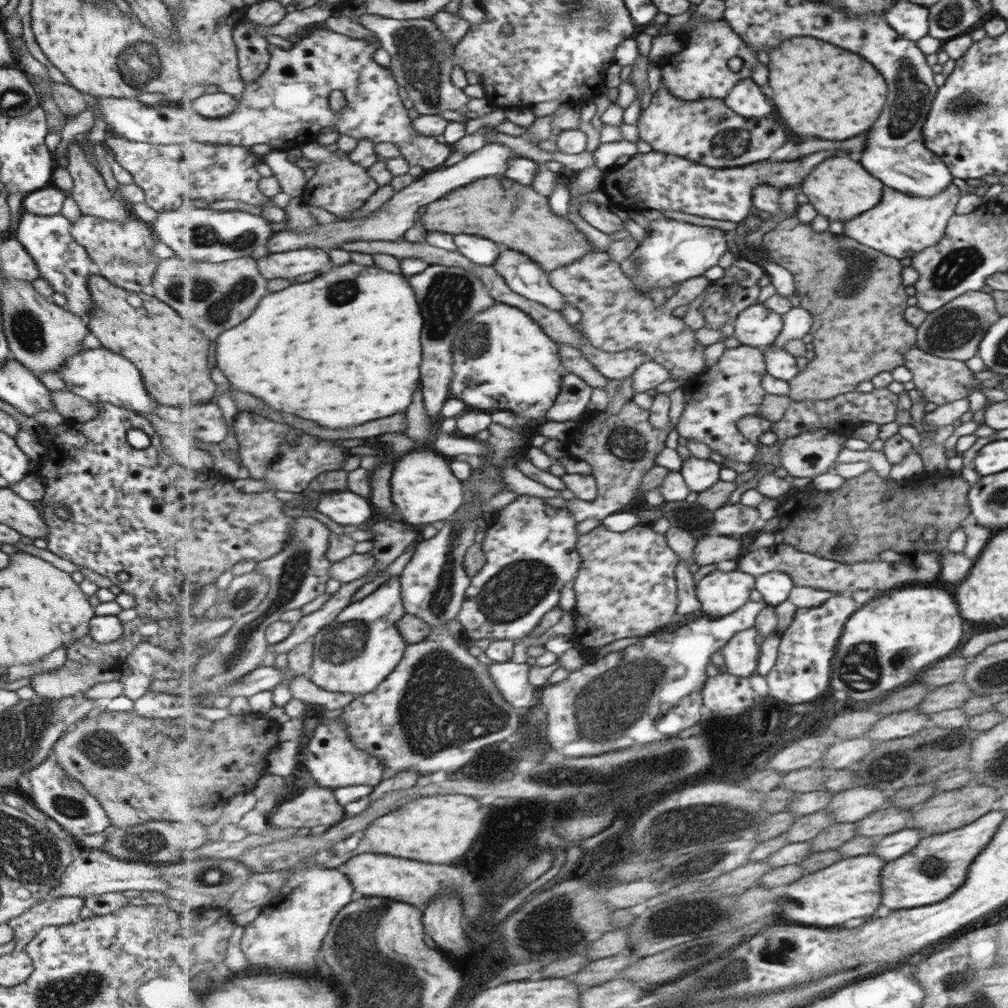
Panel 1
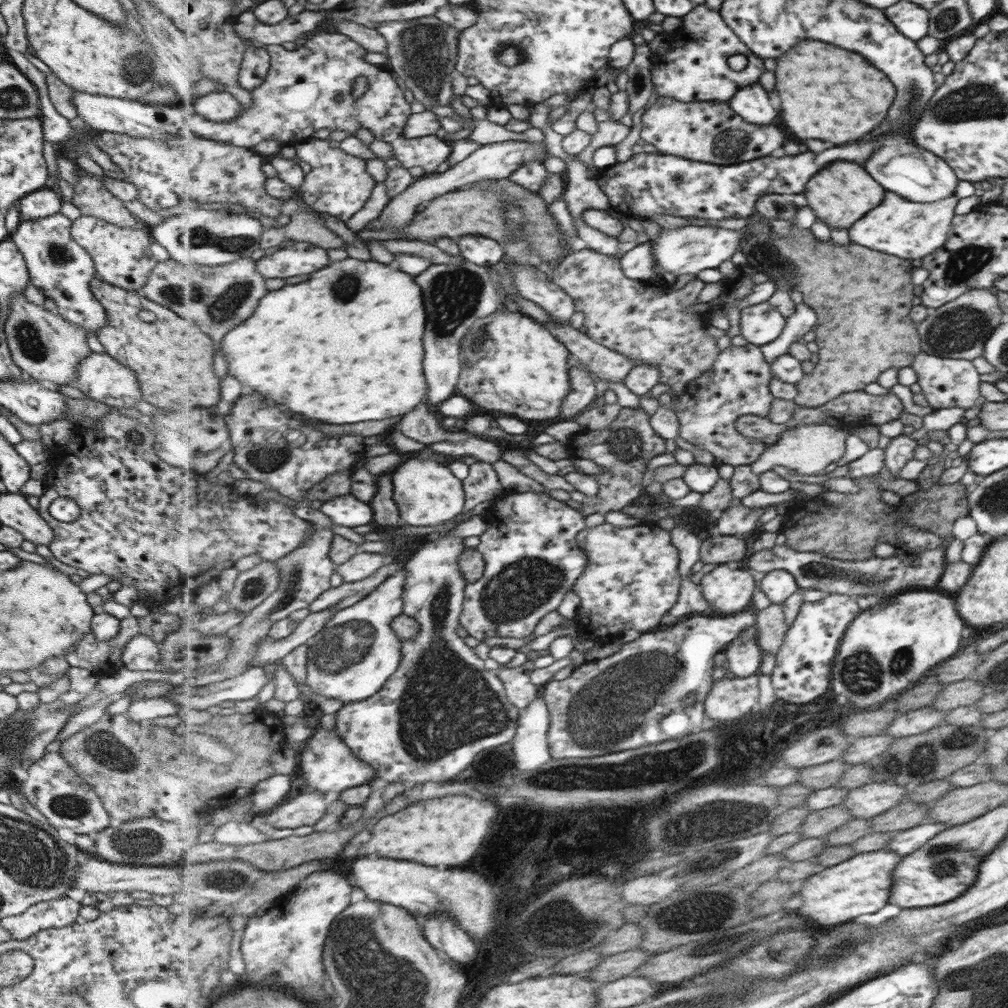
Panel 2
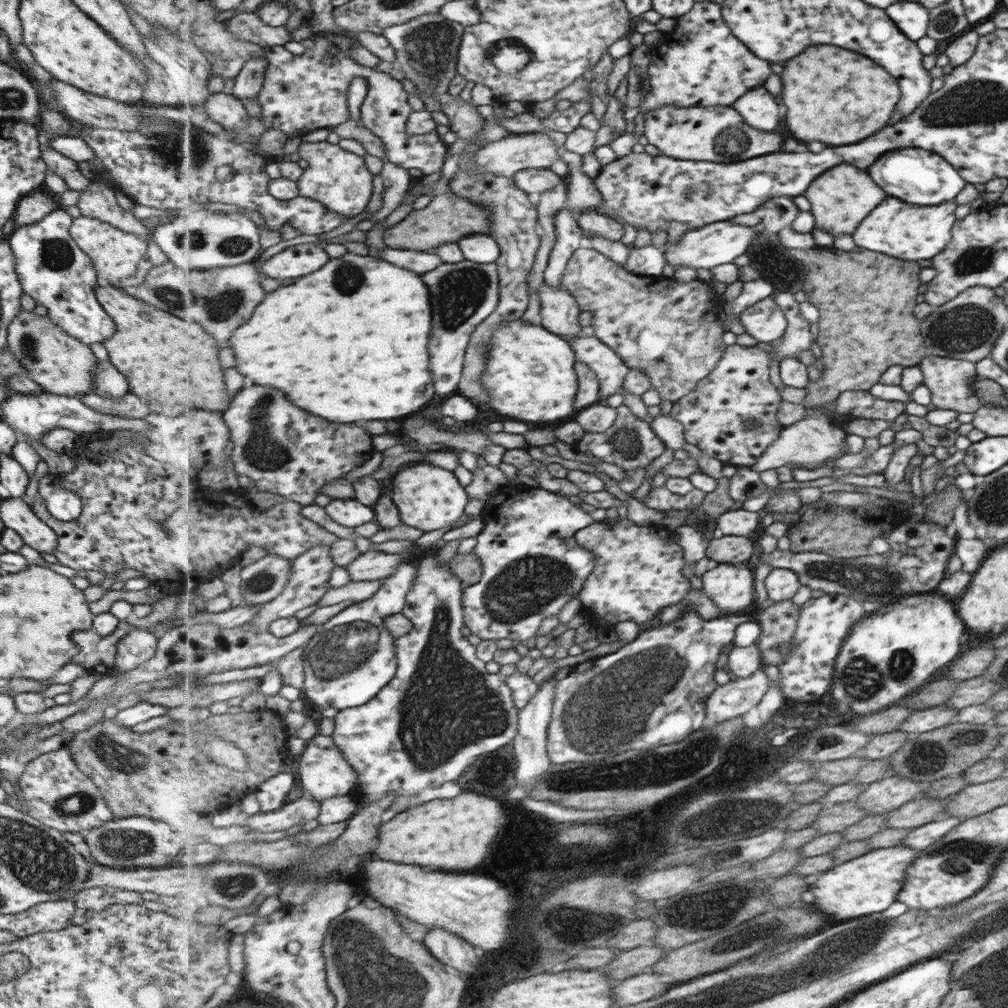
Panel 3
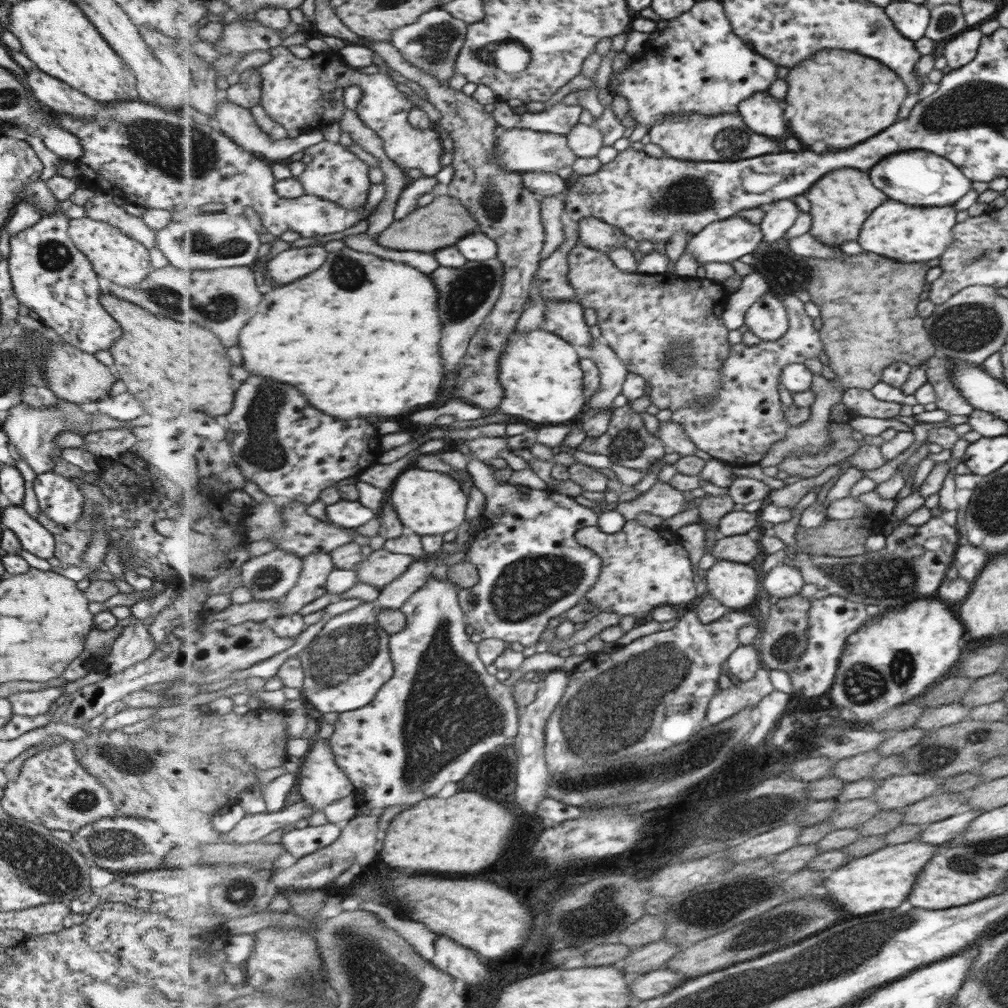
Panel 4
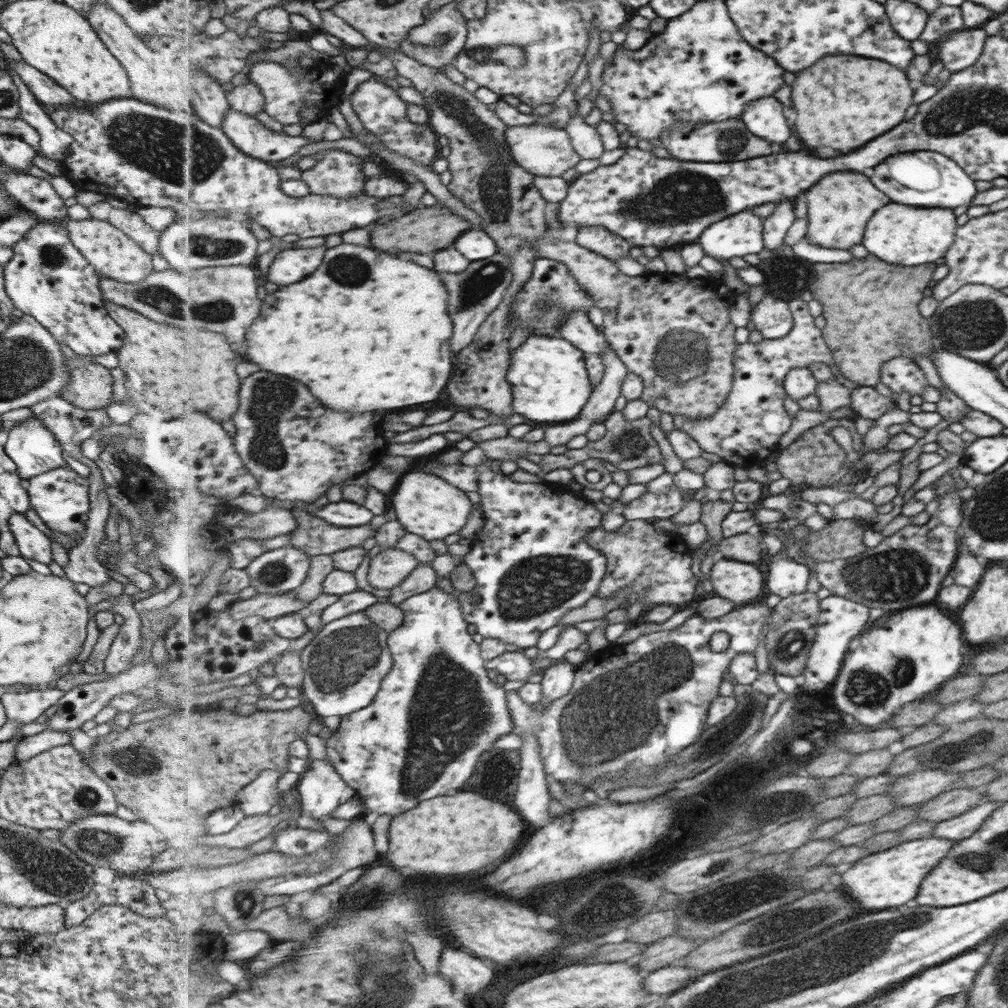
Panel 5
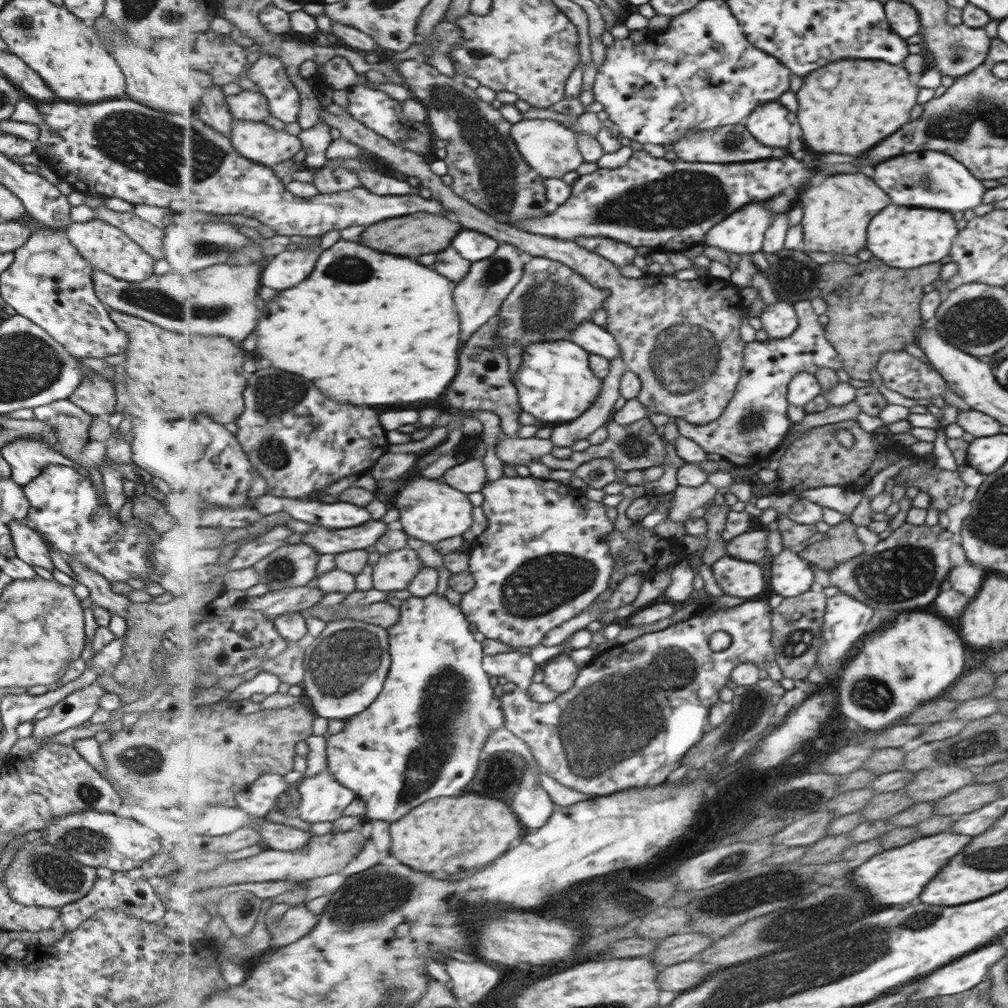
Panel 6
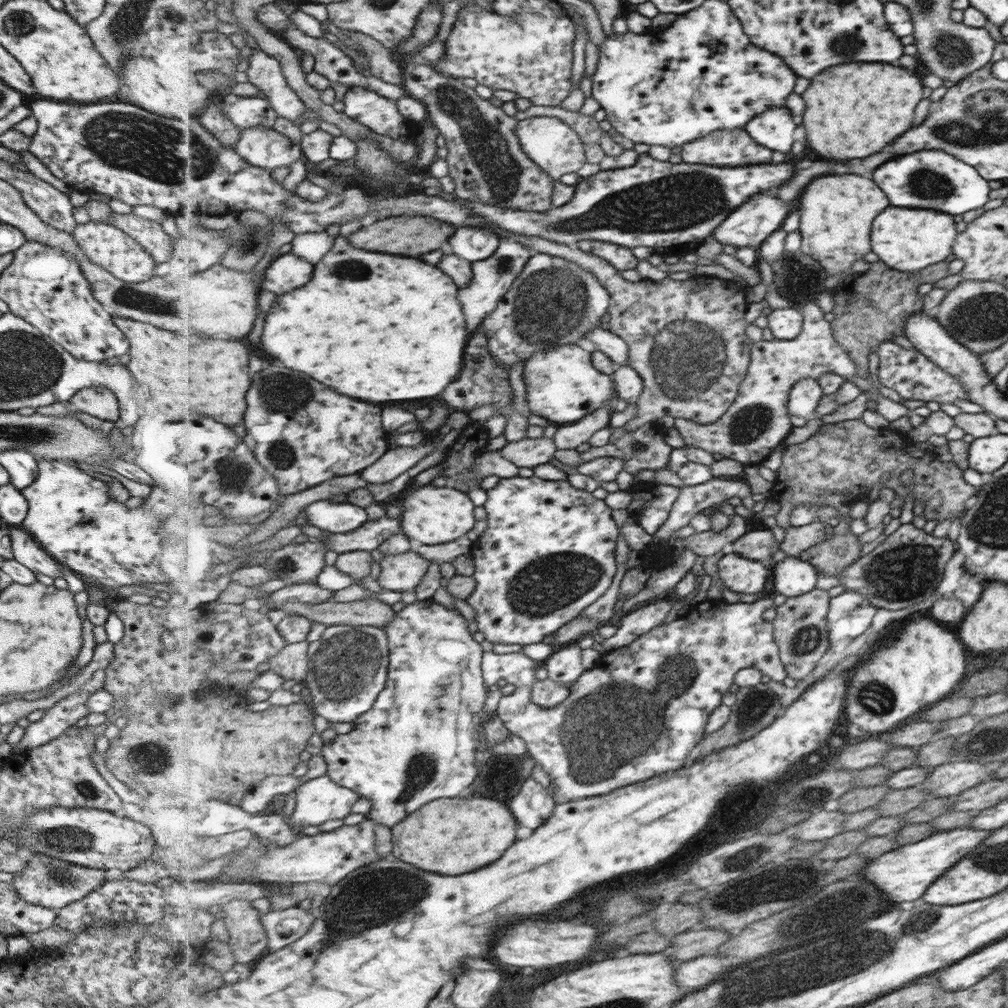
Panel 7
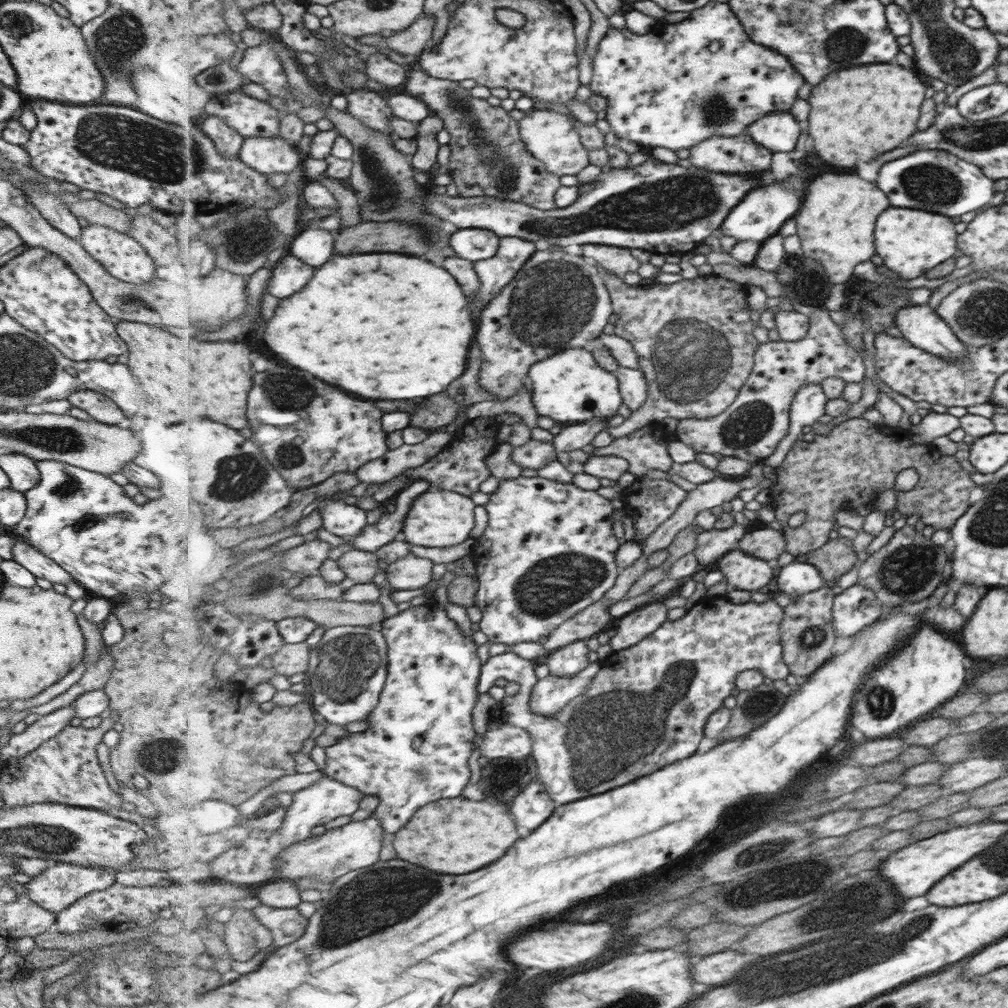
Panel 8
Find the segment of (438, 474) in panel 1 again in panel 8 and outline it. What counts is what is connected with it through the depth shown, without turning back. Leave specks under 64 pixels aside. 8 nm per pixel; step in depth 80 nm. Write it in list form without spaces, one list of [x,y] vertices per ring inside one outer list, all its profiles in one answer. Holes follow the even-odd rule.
[[[437,487],[419,495],[411,507],[411,514],[404,524],[402,539],[412,546],[425,546],[425,548],[453,548],[466,543],[470,539],[471,530],[475,528],[475,502],[470,497]]]

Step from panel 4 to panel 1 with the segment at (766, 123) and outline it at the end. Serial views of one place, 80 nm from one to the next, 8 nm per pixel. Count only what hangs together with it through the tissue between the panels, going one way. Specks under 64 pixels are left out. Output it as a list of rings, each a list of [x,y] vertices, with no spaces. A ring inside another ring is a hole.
[[[752,78],[737,83],[724,101],[734,112],[747,118],[767,118],[773,112],[771,102]]]

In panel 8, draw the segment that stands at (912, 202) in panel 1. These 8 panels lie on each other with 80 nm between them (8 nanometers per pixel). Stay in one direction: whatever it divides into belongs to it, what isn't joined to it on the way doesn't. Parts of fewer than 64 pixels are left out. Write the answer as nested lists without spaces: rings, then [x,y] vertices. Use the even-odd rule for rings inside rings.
[[[887,208],[887,212],[879,216],[875,244],[879,244],[879,252],[875,254],[883,260],[883,266],[887,266],[899,278],[911,280],[947,260],[955,252],[955,230],[947,216],[911,208]]]

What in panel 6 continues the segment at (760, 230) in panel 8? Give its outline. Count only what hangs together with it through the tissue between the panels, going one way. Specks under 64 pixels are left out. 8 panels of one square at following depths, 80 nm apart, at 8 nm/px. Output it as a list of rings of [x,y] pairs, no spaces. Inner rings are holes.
[[[749,204],[743,212],[735,212],[713,227],[704,244],[740,256],[762,252],[766,232],[774,223],[774,217],[765,204]]]

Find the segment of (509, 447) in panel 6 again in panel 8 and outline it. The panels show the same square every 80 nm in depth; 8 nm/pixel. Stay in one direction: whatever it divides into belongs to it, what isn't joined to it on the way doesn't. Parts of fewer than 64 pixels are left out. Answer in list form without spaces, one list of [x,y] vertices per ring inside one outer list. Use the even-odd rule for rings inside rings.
[[[531,439],[523,446],[514,447],[512,459],[522,468],[532,468],[538,471],[546,464],[557,460],[554,441],[543,442]]]

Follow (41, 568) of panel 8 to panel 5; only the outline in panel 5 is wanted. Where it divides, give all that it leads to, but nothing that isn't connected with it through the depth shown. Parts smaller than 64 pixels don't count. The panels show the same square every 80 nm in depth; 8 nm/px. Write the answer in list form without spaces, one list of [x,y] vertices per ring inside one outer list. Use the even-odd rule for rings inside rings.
[[[12,511],[7,518],[7,528],[13,535],[21,558],[34,560],[46,566],[52,561],[51,544],[47,536],[27,521],[25,515]]]

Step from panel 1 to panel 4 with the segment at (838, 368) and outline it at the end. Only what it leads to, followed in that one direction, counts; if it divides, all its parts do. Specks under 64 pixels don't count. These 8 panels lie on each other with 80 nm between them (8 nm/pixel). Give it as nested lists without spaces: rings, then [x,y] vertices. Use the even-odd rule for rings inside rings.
[[[855,254],[855,258],[830,259],[803,257],[807,264],[812,267],[812,281],[808,288],[811,300],[822,308],[823,314],[822,333],[823,345],[826,346],[829,358],[829,368],[836,375],[832,379],[834,386],[840,386],[843,390],[849,388],[870,388],[881,380],[882,370],[895,362],[906,361],[911,367],[921,366],[927,359],[935,354],[933,340],[927,333],[924,322],[917,313],[919,299],[917,296],[923,292],[925,286],[925,272],[931,267],[929,262],[925,263],[900,263],[896,260],[889,260],[875,254]]]

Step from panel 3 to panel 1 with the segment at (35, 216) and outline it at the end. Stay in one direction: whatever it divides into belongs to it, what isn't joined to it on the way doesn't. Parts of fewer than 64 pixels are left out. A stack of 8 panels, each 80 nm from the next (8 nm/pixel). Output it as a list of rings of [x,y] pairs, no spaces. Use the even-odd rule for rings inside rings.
[[[55,186],[37,189],[24,195],[20,212],[35,213],[39,216],[51,216],[60,211],[63,200],[66,197],[67,194]]]

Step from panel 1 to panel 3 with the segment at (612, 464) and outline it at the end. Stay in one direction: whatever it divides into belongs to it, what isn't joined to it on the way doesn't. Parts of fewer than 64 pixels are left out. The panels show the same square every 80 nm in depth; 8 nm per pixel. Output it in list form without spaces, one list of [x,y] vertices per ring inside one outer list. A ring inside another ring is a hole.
[[[621,404],[617,408],[614,423],[606,431],[587,433],[575,447],[587,456],[595,456],[606,463],[620,466],[626,472],[626,480],[619,481],[620,487],[624,489],[625,494],[632,497],[645,478],[644,469],[665,452],[665,445],[653,432],[649,421],[639,418],[627,405]]]

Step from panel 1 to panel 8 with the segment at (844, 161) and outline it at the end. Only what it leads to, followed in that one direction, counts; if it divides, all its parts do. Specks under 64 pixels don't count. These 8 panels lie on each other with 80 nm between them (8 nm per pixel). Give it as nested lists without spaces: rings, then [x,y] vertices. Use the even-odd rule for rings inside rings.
[[[823,174],[819,176],[807,190],[807,198],[803,200],[803,212],[795,216],[797,233],[801,237],[805,256],[813,258],[825,268],[829,274],[831,284],[847,282],[851,276],[851,270],[855,264],[865,262],[873,256],[873,222],[877,214],[881,214],[887,208],[887,198],[881,190],[875,188],[875,184],[861,180],[853,174]]]

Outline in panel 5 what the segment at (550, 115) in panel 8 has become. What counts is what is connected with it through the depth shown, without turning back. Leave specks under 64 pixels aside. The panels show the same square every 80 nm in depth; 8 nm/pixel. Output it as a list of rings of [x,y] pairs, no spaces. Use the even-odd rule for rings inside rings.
[[[525,125],[509,127],[507,145],[515,162],[526,168],[527,172],[543,176],[561,176],[565,170],[575,168],[582,156],[574,149],[571,135],[565,129],[549,127],[549,125]]]

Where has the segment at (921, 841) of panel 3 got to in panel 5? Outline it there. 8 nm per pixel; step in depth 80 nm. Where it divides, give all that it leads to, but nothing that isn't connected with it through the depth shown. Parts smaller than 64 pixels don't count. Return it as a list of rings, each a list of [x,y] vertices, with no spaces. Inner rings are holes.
[[[985,801],[967,809],[963,814],[938,822],[931,834],[931,837],[959,841],[971,836],[978,829],[981,821],[984,821],[988,814],[991,814],[1001,802]]]

